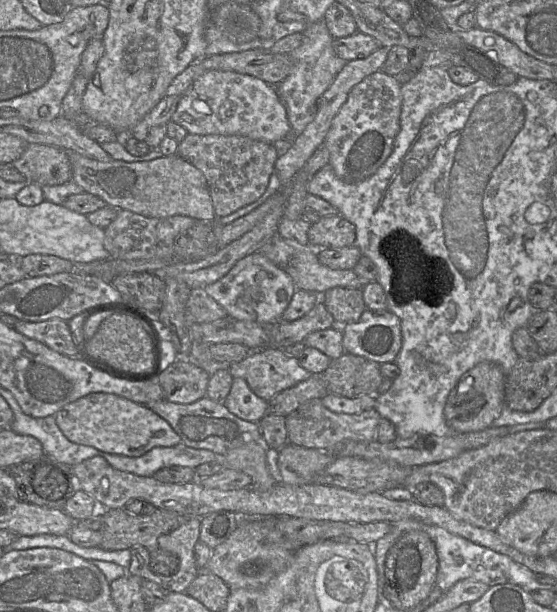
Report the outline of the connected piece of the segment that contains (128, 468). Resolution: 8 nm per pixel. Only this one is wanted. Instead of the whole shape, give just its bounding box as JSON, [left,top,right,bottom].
[100,441,219,476]

